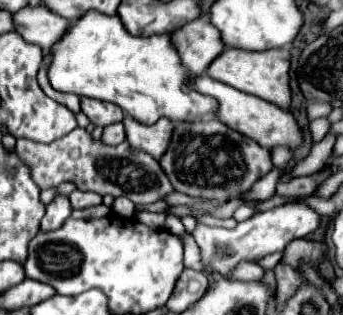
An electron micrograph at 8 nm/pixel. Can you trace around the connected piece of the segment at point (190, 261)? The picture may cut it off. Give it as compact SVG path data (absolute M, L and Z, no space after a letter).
M179 235L179 239L183 241L185 247L184 266L186 268L197 269L197 265L199 265L199 247L197 247L195 239L191 235Z

